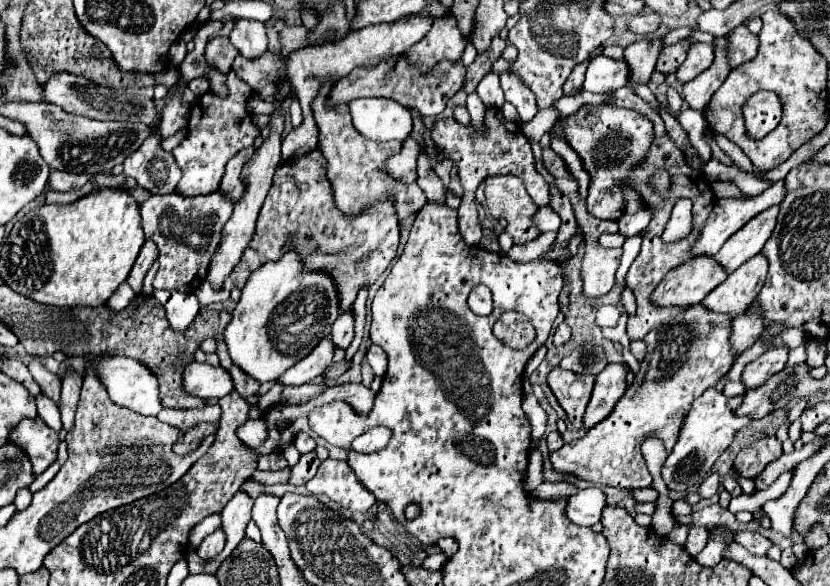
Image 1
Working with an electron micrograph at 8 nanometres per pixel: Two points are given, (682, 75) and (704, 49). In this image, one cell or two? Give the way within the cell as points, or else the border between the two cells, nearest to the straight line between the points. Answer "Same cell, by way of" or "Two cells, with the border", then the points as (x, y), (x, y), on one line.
Same cell, by way of (694, 59)

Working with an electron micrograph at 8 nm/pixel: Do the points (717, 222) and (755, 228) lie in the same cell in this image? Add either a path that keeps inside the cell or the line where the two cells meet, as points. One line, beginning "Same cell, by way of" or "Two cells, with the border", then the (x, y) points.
Two cells, with the border (719, 251), (722, 245), (727, 243), (727, 240), (732, 235), (735, 235), (736, 231), (744, 227), (750, 219), (755, 218), (762, 211), (773, 207)

